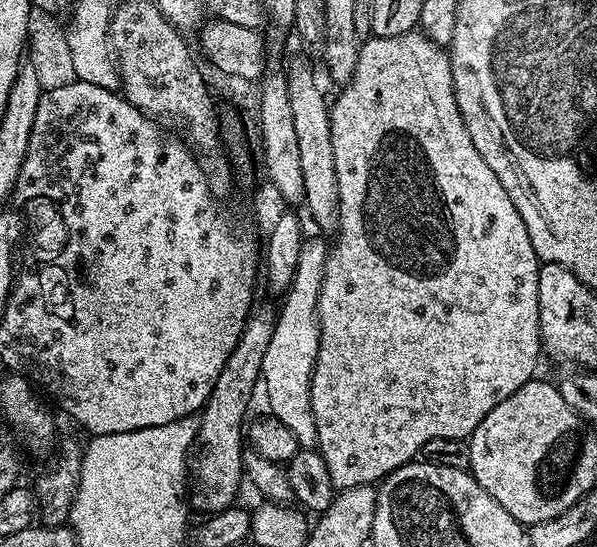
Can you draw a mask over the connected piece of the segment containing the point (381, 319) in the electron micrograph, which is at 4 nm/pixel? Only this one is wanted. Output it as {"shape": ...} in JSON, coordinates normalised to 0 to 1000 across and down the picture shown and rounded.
{"shape":[[[707,59],[678,60],[677,64],[657,64],[655,68],[621,66],[620,75],[603,82],[600,90],[600,113],[596,130],[581,155],[571,157],[566,179],[558,179],[553,192],[553,239],[556,247],[556,283],[563,291],[563,342],[566,344],[566,408],[563,424],[558,428],[559,450],[553,455],[553,464],[543,470],[539,486],[539,514],[529,525],[533,537],[533,647],[523,682],[523,700],[519,702],[519,757],[529,766],[529,781],[524,788],[533,797],[531,823],[538,828],[543,846],[549,846],[549,868],[556,868],[556,883],[561,896],[571,898],[603,890],[605,887],[626,887],[638,881],[657,861],[663,861],[673,850],[682,850],[695,841],[707,828],[710,810],[724,803],[764,803],[765,806],[786,803],[797,788],[797,781],[851,722],[871,715],[878,700],[896,695],[901,675],[901,645],[910,644],[908,614],[905,612],[905,576],[901,574],[901,534],[898,517],[901,516],[901,486],[905,483],[898,459],[891,452],[891,437],[884,437],[884,415],[878,415],[878,400],[871,400],[871,386],[864,386],[864,371],[851,364],[851,349],[844,349],[844,335],[831,327],[831,313],[811,298],[811,283],[797,276],[797,261],[791,261],[791,247],[784,247],[784,232],[777,232],[777,218],[771,210],[771,196],[764,188],[760,172],[760,154],[757,152],[757,122],[754,121],[754,99],[745,88],[724,71],[712,68]]]}

